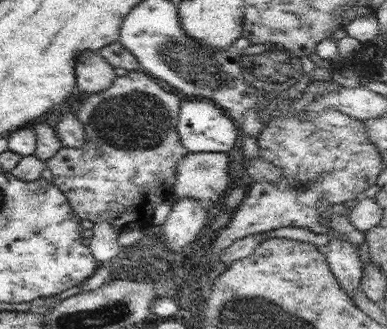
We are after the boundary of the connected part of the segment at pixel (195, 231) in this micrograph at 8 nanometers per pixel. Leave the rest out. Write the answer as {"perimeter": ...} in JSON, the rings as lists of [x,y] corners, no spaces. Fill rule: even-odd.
{"perimeter":[[[190,196],[174,197],[172,205],[172,213],[161,226],[161,232],[168,244],[169,250],[180,250],[195,243],[199,233],[204,231],[207,222],[207,211],[201,207],[201,203],[197,198]]]}

